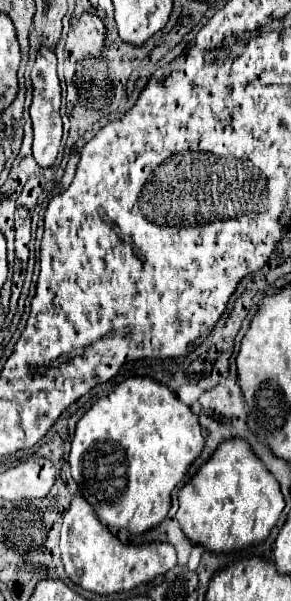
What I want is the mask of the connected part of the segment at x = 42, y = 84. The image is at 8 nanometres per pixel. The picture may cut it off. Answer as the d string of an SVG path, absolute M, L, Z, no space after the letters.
M41 48L31 70L33 82L33 102L31 102L31 120L33 120L33 158L41 168L49 168L59 152L61 146L61 116L59 116L59 102L61 102L61 86L57 78L57 58L49 48Z

